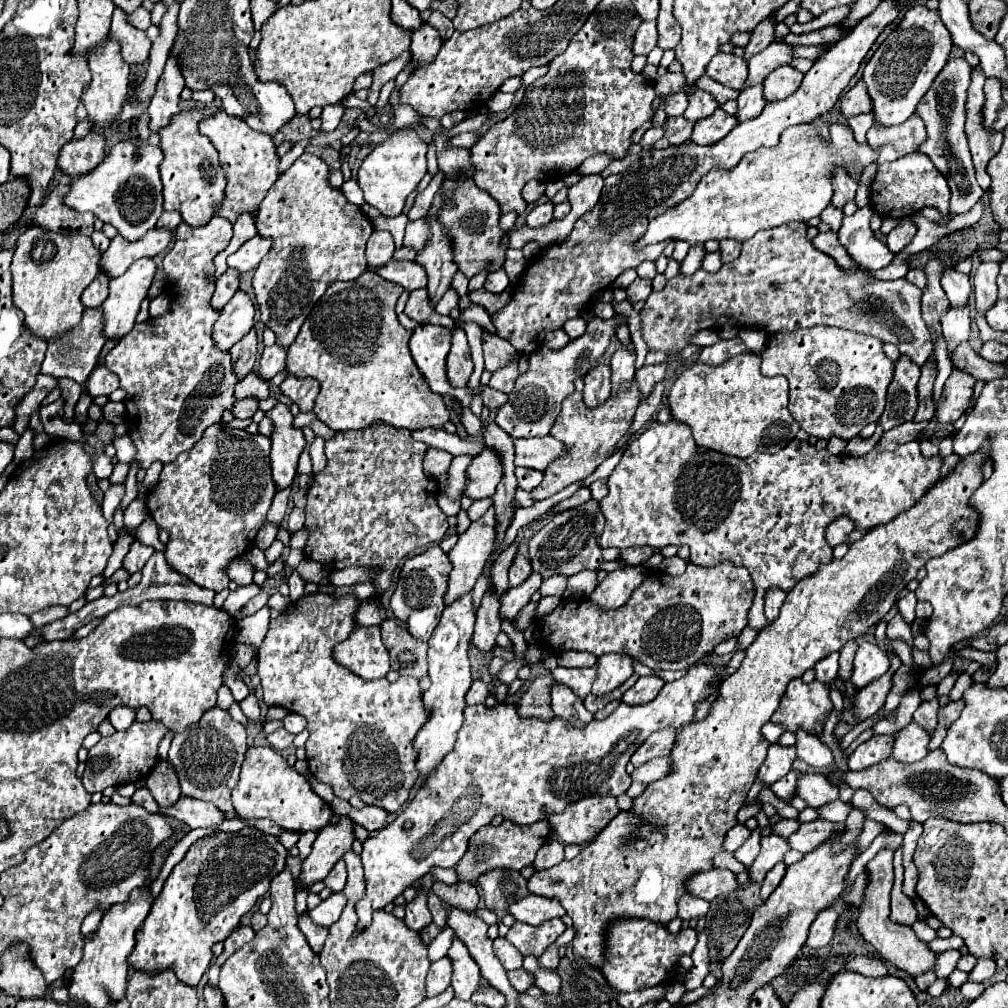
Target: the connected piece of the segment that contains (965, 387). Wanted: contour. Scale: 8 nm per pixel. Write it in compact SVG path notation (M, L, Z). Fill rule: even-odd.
M953 369L951 377L943 385L943 395L935 409L937 425L951 425L965 413L975 381L977 379L971 377L969 373Z

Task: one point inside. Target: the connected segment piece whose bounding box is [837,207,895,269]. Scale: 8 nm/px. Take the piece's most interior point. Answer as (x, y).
(854, 233)

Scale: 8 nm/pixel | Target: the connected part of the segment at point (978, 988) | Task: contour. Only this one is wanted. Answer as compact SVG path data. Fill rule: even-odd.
M967 981L963 987L961 987L961 995L963 999L967 1001L973 1001L977 995L981 995L983 989L987 989L989 983L973 983L973 981Z

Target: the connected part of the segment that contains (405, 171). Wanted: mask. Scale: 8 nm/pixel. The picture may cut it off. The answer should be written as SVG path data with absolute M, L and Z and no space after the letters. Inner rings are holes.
M397 131L385 143L373 147L359 167L357 183L365 193L365 201L381 211L381 215L395 217L403 211L405 199L411 191L417 189L419 181L427 173L427 143L419 139L415 131Z

